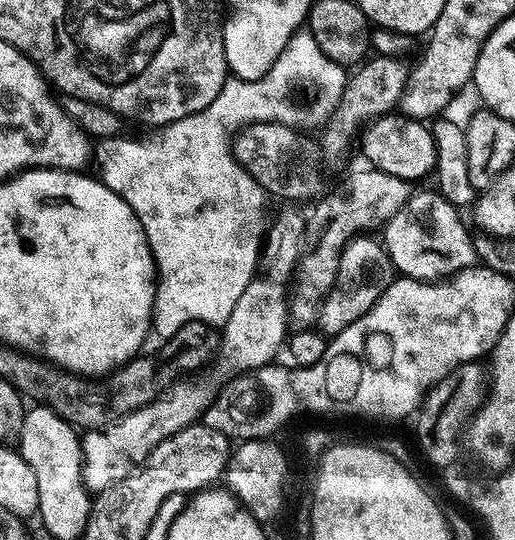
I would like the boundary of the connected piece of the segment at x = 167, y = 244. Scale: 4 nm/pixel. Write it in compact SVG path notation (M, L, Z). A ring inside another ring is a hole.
M299 29L284 45L280 57L268 69L264 78L255 83L227 78L222 92L197 115L189 115L157 132L155 139L102 139L92 147L92 163L98 166L97 178L112 193L121 197L131 209L146 235L150 246L157 283L154 288L152 329L172 337L185 323L223 325L240 300L245 287L253 281L260 267L260 235L250 226L268 202L262 186L242 170L234 159L232 136L243 127L256 123L282 123L285 127L321 129L332 117L346 88L348 71L341 63L334 63L324 49L316 45L316 37L308 29ZM297 83L311 83L318 96L307 107L294 107L289 99L289 87Z

